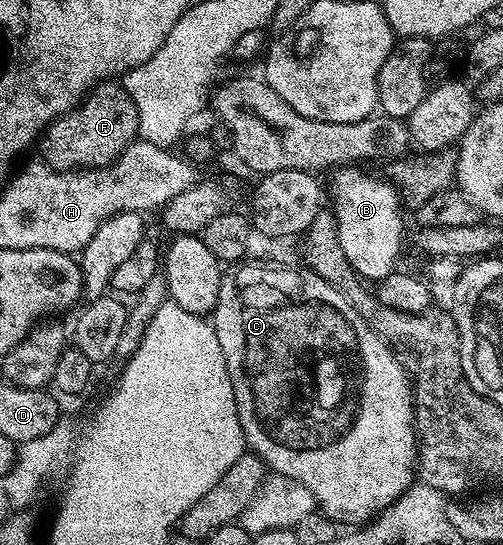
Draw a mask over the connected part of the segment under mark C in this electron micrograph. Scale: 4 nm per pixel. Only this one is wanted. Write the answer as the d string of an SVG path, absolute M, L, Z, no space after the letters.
M252 260L244 261L242 264L235 264L230 267L222 275L220 280L220 295L217 296L216 306L213 311L213 325L215 331L217 332L217 340L221 344L221 352L225 356L227 361L227 371L229 372L229 380L233 384L233 396L235 397L235 409L233 411L234 417L237 416L237 424L243 430L243 440L244 443L249 447L250 453L253 453L262 458L264 463L274 473L284 474L290 478L295 478L301 484L305 484L305 488L313 494L313 500L315 501L316 507L323 514L332 520L336 524L342 524L344 522L347 528L361 527L366 523L371 522L372 519L378 517L383 510L389 508L407 489L410 488L412 483L416 481L417 478L417 439L415 436L415 404L413 401L413 383L403 365L399 361L398 354L379 338L374 332L373 328L369 328L369 324L365 324L365 320L357 312L357 308L353 308L353 304L349 304L349 300L345 300L345 296L337 288L333 288L325 280L321 280L321 276L317 276L313 271L300 268L300 270L294 270L291 266L262 266L259 262L251 262Z

